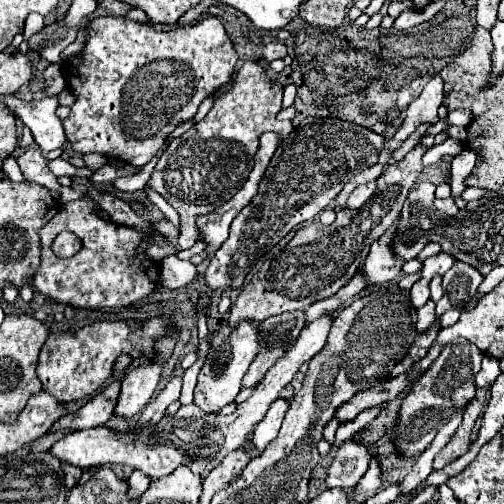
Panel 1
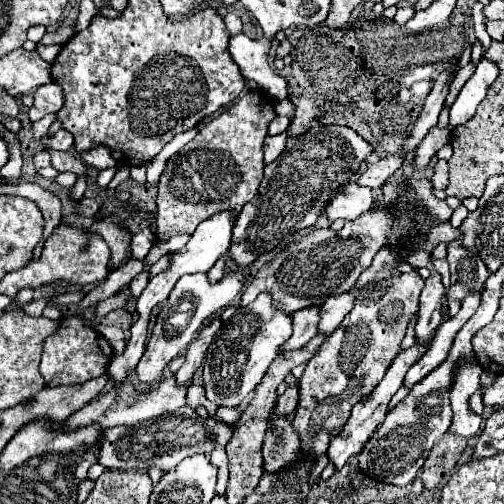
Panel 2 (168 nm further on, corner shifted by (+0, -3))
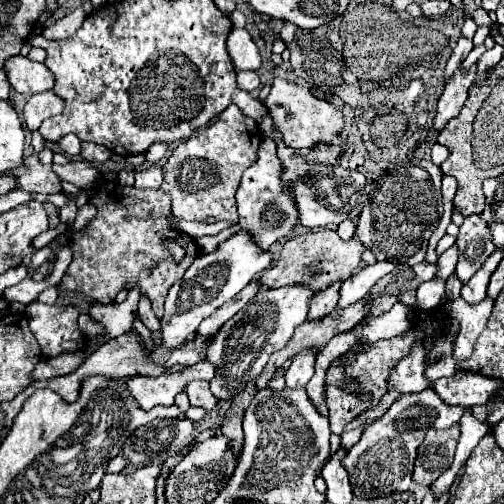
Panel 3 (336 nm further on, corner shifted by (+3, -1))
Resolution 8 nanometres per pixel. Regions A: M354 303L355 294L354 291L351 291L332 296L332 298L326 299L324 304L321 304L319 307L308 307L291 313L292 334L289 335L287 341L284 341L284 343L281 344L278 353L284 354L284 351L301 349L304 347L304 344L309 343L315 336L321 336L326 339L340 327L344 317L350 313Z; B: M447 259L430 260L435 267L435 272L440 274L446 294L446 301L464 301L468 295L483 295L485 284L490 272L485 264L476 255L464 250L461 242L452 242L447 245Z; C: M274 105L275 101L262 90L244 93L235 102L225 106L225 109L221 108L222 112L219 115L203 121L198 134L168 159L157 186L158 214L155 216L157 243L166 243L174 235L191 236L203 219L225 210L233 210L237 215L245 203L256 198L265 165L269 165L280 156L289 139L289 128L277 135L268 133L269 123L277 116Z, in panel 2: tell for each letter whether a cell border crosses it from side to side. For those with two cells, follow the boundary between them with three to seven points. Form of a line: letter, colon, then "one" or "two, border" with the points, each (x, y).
A: two, border (319, 307), (319, 320), (316, 323), (317, 335)
B: two, border (447, 259), (450, 277), (449, 285), (445, 292)
C: two, border (268, 133), (261, 145), (262, 159), (265, 164)

